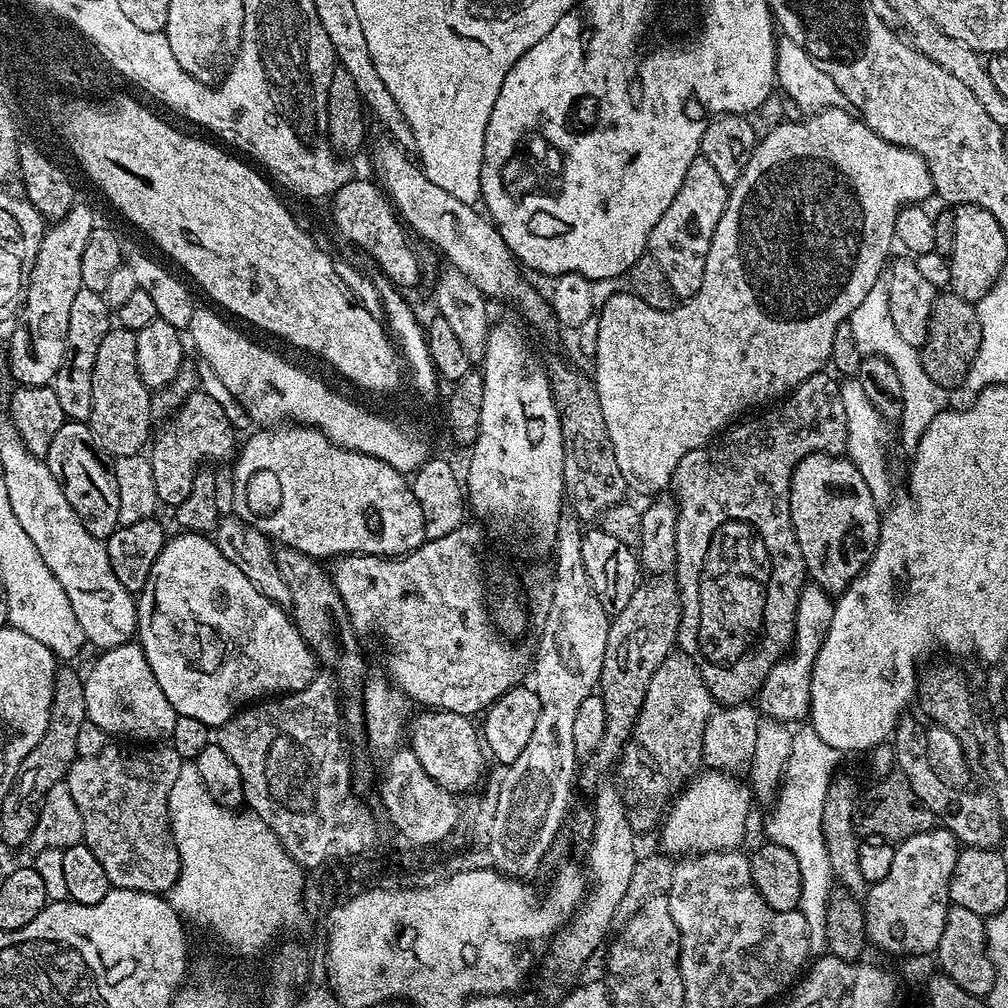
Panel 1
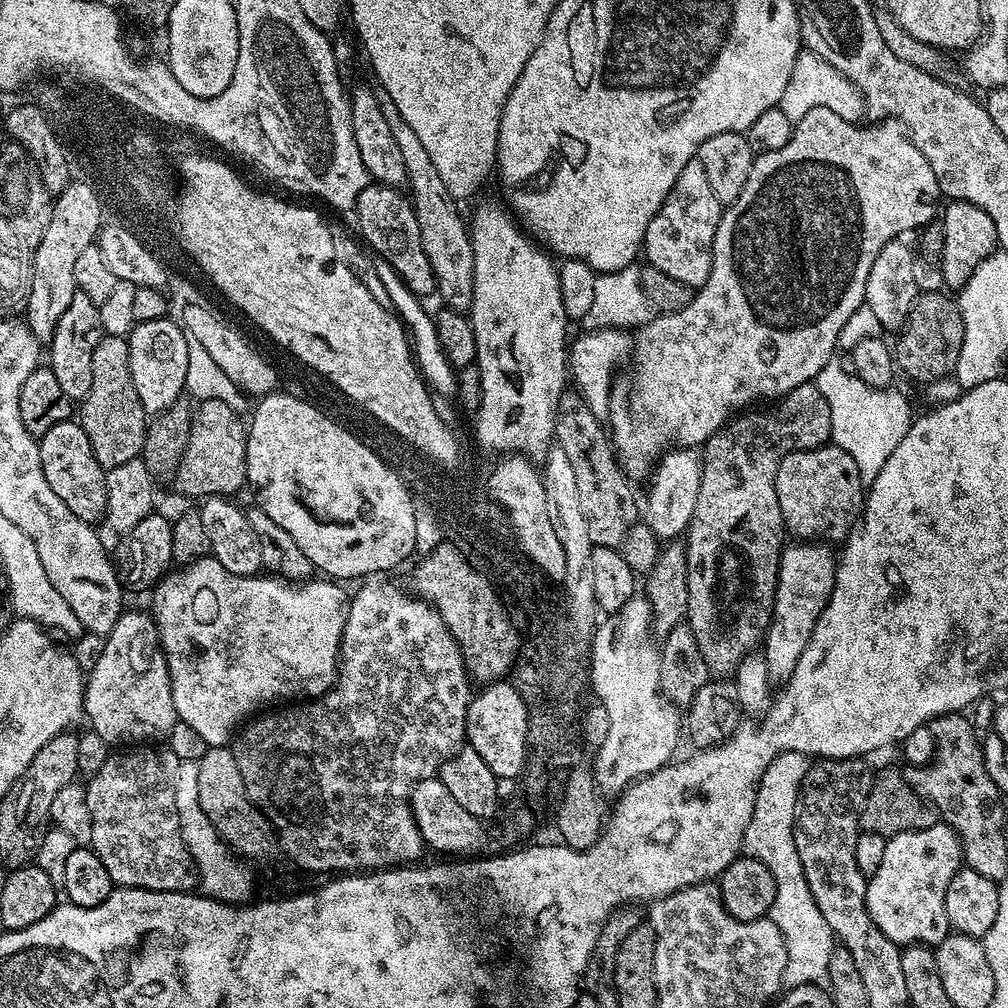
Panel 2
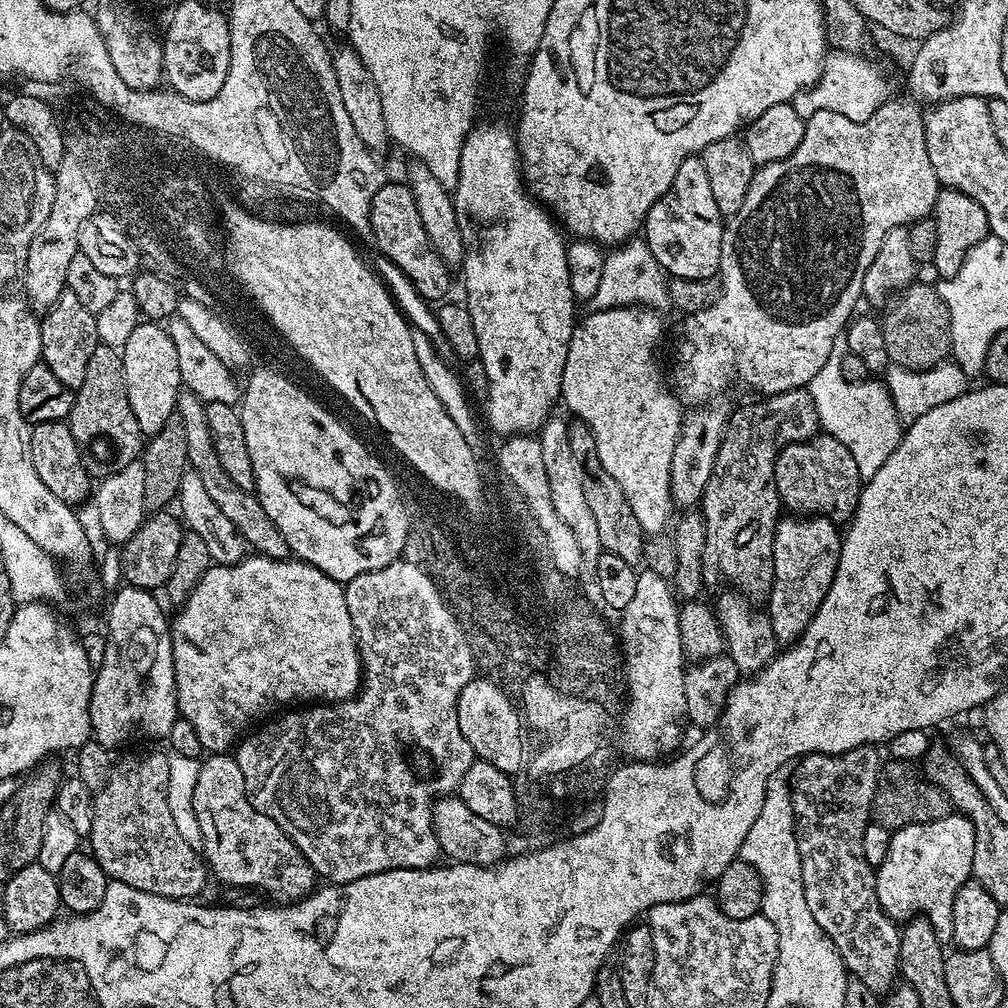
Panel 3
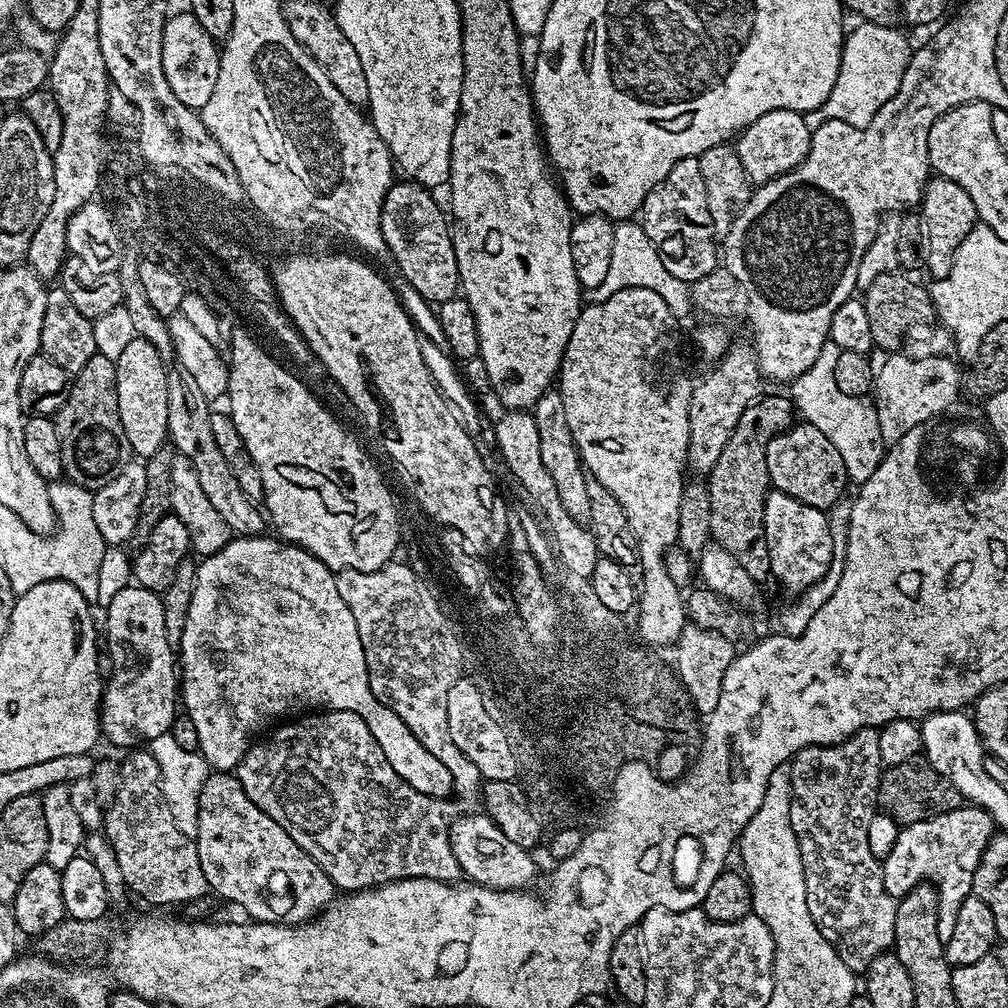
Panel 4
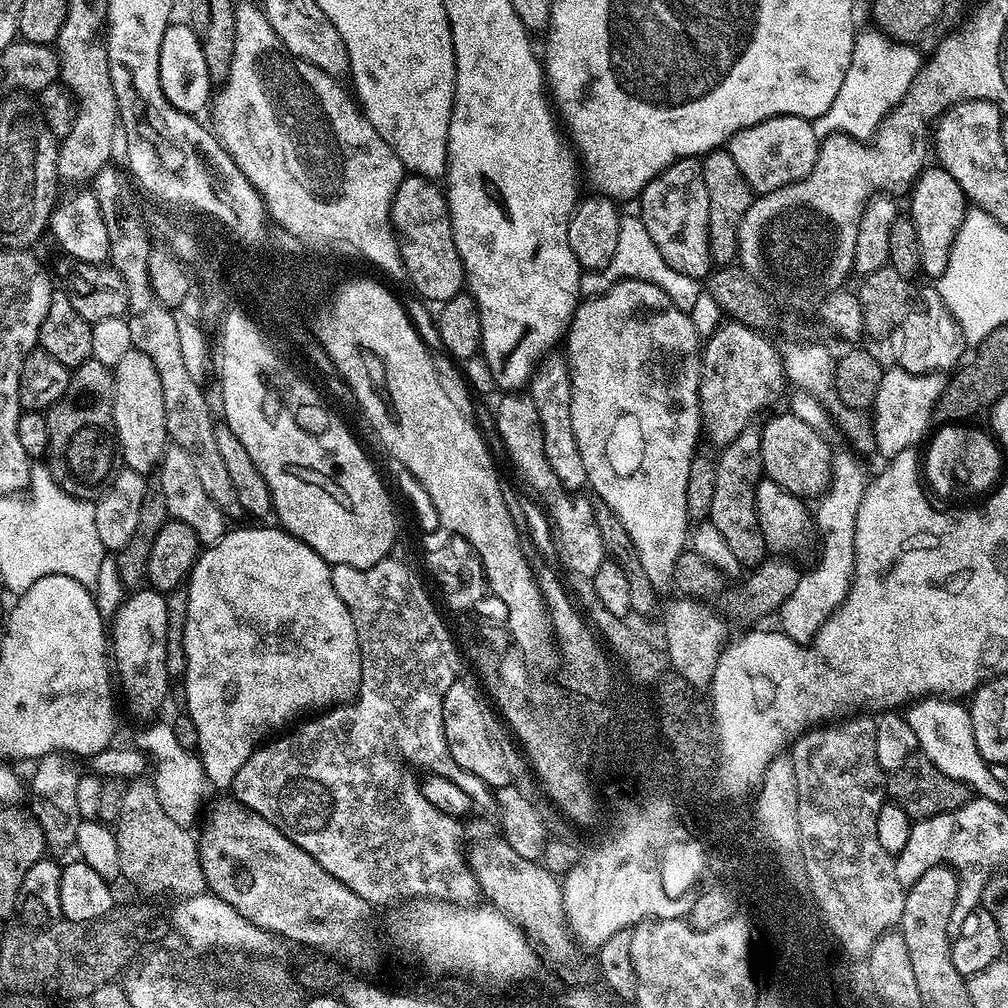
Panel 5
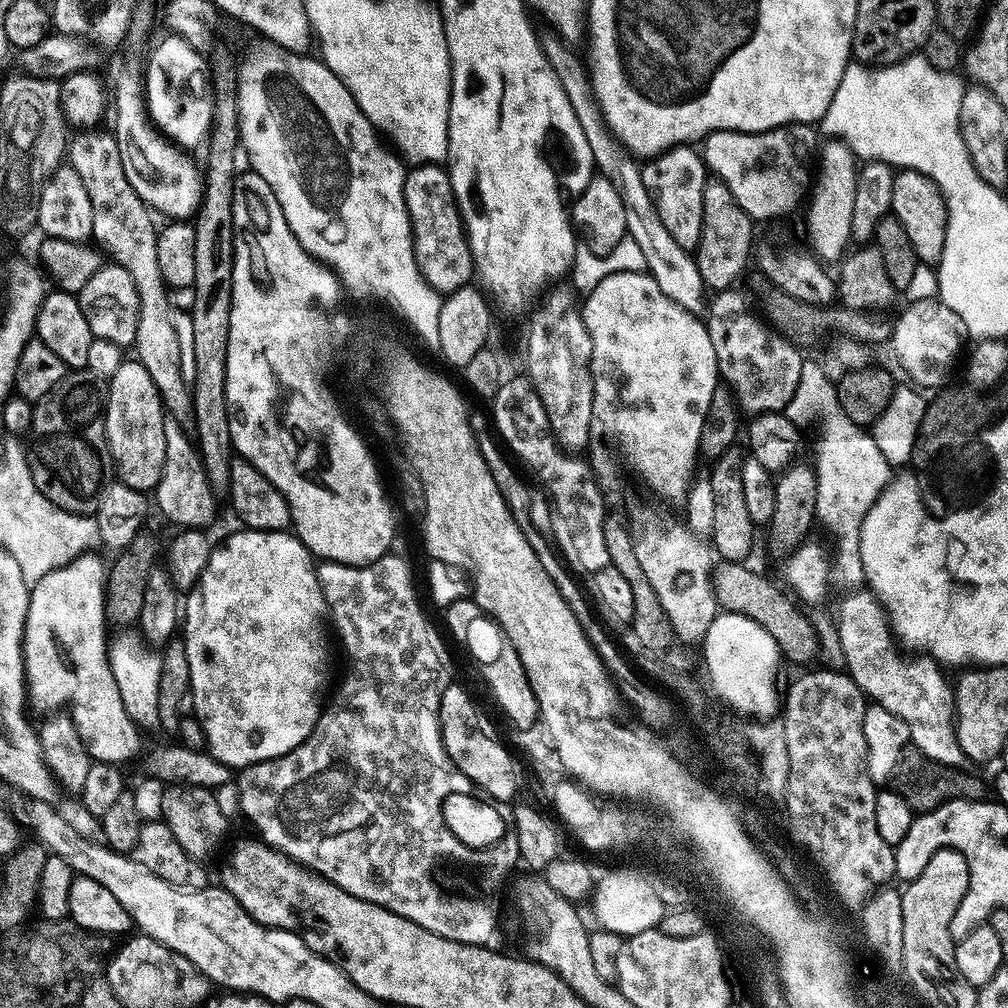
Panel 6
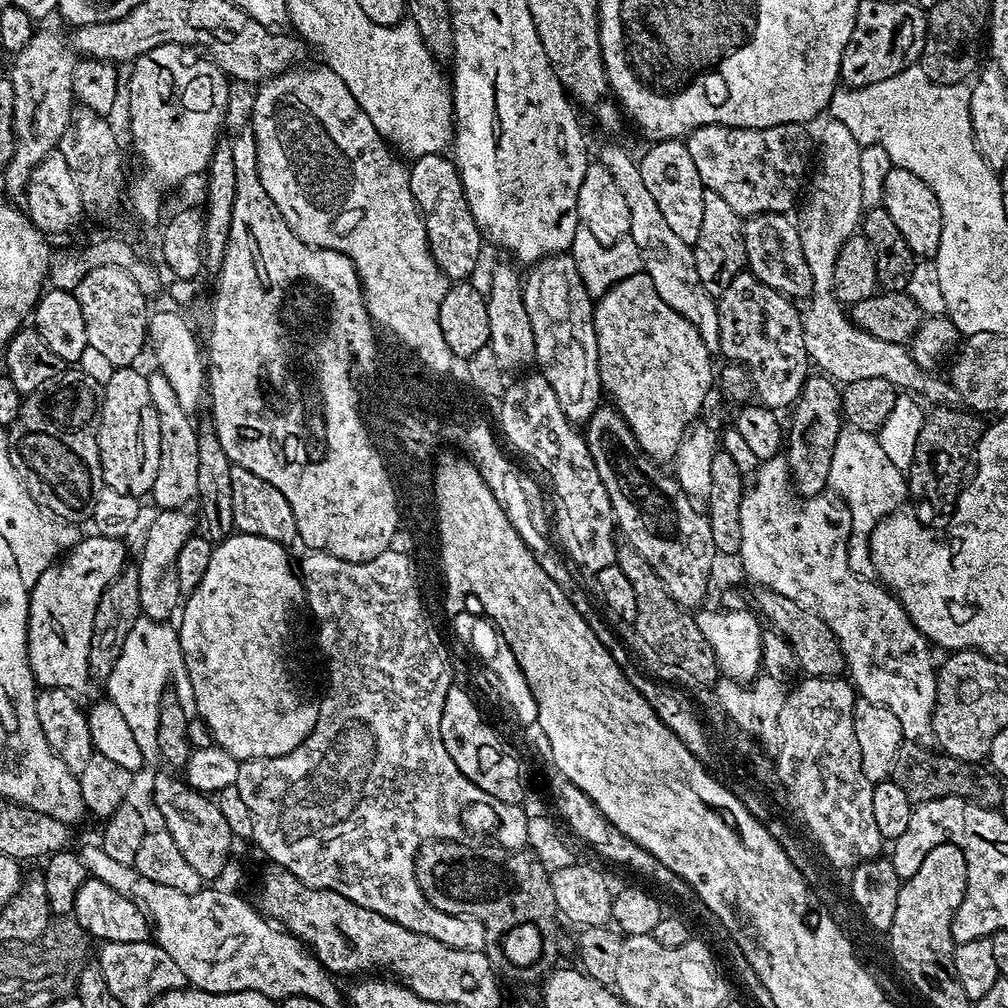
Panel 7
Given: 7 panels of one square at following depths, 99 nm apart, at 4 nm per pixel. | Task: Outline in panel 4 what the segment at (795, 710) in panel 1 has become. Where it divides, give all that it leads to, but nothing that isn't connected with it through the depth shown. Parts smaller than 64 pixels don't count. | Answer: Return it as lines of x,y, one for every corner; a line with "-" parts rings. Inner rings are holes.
769,491
764,507
764,537
770,550
771,579
777,580
786,591
802,593
830,570
834,538
829,513
825,509
806,506
785,492

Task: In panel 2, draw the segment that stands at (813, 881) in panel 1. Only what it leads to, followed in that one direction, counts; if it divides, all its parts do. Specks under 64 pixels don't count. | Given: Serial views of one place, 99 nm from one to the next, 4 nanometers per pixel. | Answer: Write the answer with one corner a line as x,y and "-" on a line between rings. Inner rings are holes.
792,751
783,752
778,754
778,758
774,758
774,762
770,762
770,766
766,766
766,770
762,774
760,779
760,785
758,786
758,794
756,795
756,801
754,802
754,814
750,818
750,826
746,826
746,834
744,835
744,846
743,851
747,855
758,858
763,864
767,865
768,869
772,871
776,878
776,898
772,903
772,911
770,913
770,918
775,921
775,923
780,927
784,934
784,938
788,943
788,962
786,964
786,970
784,971
784,984
788,988
797,988
800,984
816,984
822,981
828,975
828,967
830,966
831,956
834,953
834,947
832,947
832,940
834,942
834,933
832,928
826,922
826,918
822,914
822,910
817,906
815,898
812,896
812,888
808,884
808,875
804,873
804,861
802,859
802,848
801,845
796,845
796,808
798,812
798,805
802,800
802,787
800,788
800,783
807,781
810,776
810,764
808,768
808,763
810,763
809,757
805,755
803,751

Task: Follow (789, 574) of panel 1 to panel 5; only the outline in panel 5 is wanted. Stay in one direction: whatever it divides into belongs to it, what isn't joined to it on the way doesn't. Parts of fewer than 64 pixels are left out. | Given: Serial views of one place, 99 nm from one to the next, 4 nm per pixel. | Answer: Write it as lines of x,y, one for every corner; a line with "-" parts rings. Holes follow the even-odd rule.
749,426
729,444
719,449
716,457
716,481
714,498
710,509
710,520
718,528
731,553
743,566
755,566
765,559
766,545
762,530
758,526
758,516
754,510
756,483
762,478
762,454
760,453
760,428

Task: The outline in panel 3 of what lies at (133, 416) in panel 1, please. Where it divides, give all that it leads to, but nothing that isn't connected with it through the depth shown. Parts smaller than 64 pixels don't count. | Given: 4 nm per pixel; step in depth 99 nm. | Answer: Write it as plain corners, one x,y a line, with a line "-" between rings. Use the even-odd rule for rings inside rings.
101,343
94,350
94,354
90,354
86,379
80,388
75,389
72,413
66,421
81,449
100,463
101,473
104,474
117,472
122,470
122,466
137,463
146,443
146,437
138,426
138,418
134,418
134,410
130,410
130,400
126,398
126,382
122,374
120,354
121,349

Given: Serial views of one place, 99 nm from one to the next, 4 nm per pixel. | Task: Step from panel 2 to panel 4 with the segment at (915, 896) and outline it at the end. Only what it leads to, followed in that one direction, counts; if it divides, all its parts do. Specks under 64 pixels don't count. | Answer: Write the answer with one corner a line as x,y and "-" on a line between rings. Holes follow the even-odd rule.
961,806
958,810
950,810
946,814
938,814
929,820
905,824
898,834
898,842
894,842
894,850
882,862
882,878
886,882
886,890
894,897
901,898
920,884
931,882
939,900
938,938
949,940
954,932
954,924
958,919
958,910
967,896
973,895
972,879
978,870
980,855
986,850
988,839
994,834
991,820
982,818
982,813
975,806

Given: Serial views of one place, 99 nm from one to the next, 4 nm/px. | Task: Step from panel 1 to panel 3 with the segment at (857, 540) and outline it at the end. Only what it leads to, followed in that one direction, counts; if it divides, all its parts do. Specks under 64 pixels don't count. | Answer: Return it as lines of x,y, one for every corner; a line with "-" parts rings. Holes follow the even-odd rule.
817,434
810,440
803,440
797,444
787,444
780,449
774,466
776,492
780,495
780,503
789,513
799,514
801,517
821,516
832,521
837,526
844,526
851,521
856,507
860,504
860,489
862,479
858,465
850,450
836,437
827,434

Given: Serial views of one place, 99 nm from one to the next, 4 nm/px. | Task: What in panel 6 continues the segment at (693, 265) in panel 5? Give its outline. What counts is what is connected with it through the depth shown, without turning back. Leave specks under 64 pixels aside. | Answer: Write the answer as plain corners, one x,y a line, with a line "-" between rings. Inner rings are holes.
681,146
661,151
641,167
642,182
662,218
662,226
678,246
695,250
702,234
702,194
706,183
704,157
695,147

